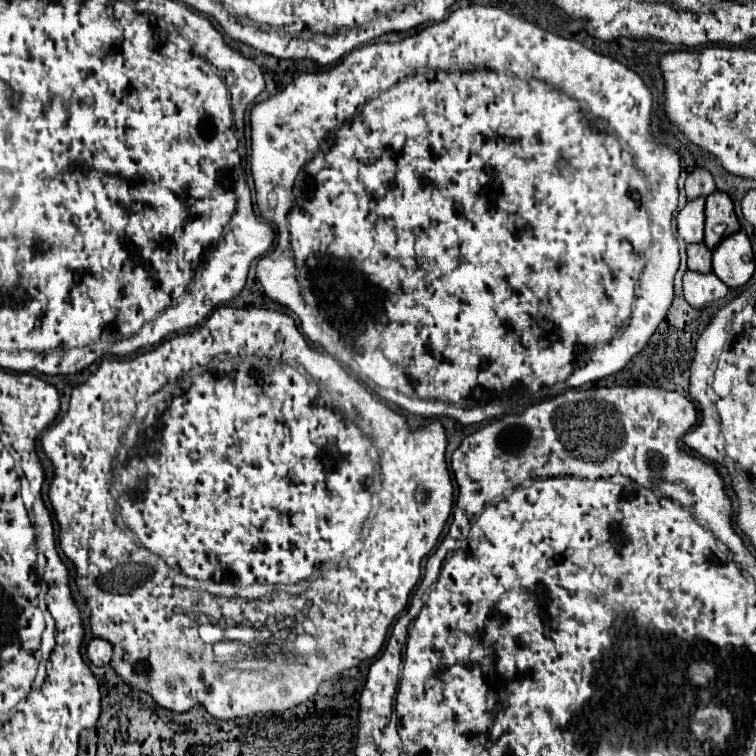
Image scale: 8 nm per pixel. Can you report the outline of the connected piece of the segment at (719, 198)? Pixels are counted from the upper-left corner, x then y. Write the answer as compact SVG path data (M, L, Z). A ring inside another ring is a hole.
M715 190L711 196L707 196L705 216L707 216L707 220L705 220L705 244L707 244L711 250L713 250L725 236L729 236L729 234L733 234L733 232L739 230L739 220L737 220L737 216L735 216L735 212L733 212L733 202L731 202L731 198L729 198L725 192L721 192L721 190ZM717 224L725 224L725 226L727 226L725 232L723 232L723 236L719 236L719 234L713 232L713 228L715 228Z

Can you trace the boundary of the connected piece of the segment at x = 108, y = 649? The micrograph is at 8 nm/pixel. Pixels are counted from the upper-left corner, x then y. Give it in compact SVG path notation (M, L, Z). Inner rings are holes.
M93 638L87 644L87 656L95 666L105 666L111 662L113 656L113 644L103 640L103 638Z

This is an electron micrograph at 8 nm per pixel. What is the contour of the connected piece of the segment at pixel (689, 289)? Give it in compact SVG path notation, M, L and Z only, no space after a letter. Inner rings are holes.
M687 270L683 274L683 292L685 292L685 300L691 306L705 308L713 300L723 298L729 292L729 288L713 272L703 274L703 272Z

